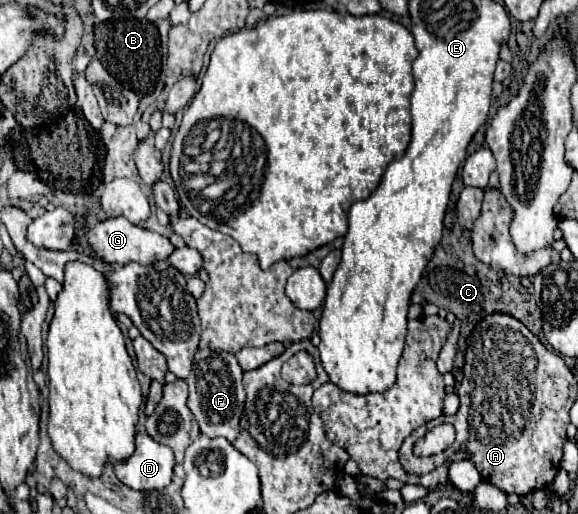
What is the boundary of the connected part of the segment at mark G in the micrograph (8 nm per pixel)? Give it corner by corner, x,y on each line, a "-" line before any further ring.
109,218
105,222
99,222
97,226
89,228
87,232
87,242
93,246
99,258
107,260
109,264
129,264
129,262
139,262
139,264
153,264
159,260
167,260
169,254
175,250
169,238
151,232
147,228
141,228
137,224
131,224
127,218

